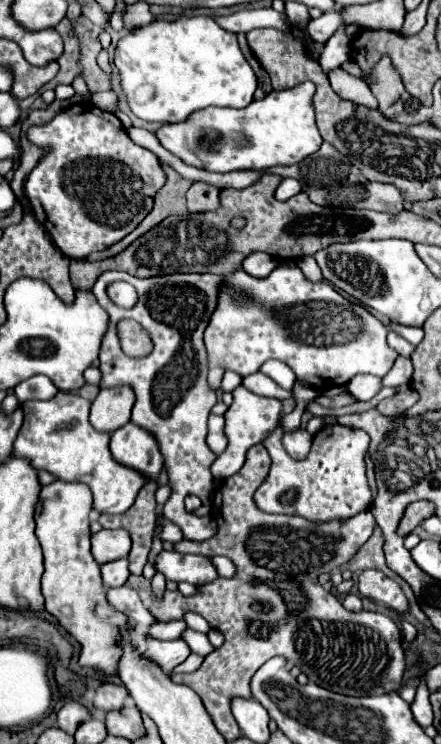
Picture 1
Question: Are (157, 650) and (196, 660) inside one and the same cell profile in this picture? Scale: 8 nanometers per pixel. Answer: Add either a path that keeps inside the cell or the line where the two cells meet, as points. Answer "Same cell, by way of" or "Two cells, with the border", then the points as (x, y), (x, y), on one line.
Two cells, with the border (172, 673), (173, 670), (178, 665), (180, 665), (180, 663), (186, 661), (186, 659), (193, 652)

